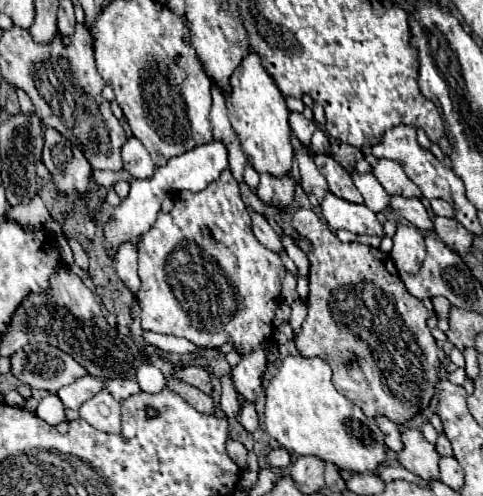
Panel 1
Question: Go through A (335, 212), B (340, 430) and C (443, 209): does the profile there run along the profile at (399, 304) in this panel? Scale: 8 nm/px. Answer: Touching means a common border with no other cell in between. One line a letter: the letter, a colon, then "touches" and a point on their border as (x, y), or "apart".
A: touches (328, 224)
B: touches (335, 386)
C: apart

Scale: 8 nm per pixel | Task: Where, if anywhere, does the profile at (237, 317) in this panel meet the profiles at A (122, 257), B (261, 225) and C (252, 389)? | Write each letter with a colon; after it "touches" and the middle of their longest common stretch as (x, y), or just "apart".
A: touches (137, 270)
B: touches (255, 235)
C: touches (257, 346)

